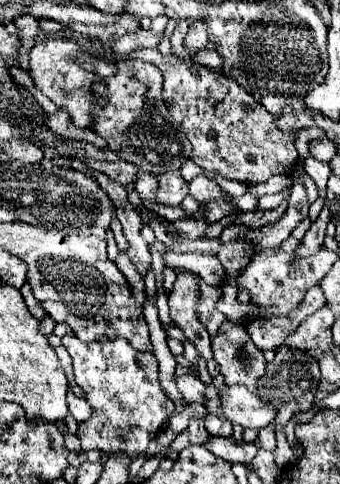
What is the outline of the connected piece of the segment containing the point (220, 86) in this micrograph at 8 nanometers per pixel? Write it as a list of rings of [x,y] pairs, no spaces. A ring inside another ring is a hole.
[[[137,50],[135,54],[127,54],[127,58],[143,58],[153,62],[163,72],[163,100],[169,108],[171,116],[183,126],[189,142],[193,144],[191,160],[207,174],[219,174],[227,180],[237,180],[241,184],[253,186],[269,180],[275,174],[291,174],[297,164],[295,150],[295,132],[281,132],[275,126],[275,116],[271,116],[254,97],[231,78],[221,76],[215,70],[209,70],[191,58],[185,60],[175,54],[161,54],[159,50]]]

